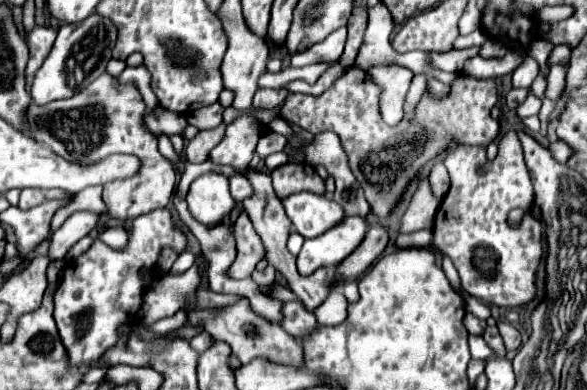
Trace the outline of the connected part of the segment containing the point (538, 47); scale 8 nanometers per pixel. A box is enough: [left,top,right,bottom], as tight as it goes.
[529,39,553,75]

